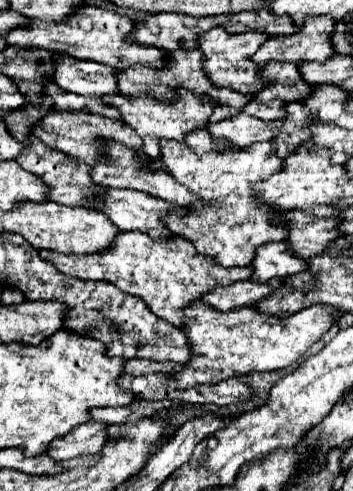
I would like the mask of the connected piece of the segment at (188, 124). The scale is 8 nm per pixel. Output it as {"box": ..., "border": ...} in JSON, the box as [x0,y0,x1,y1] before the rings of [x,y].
{"box":[102,89,216,159],"border":[[[180,89],[180,93],[176,93],[176,95],[178,95],[176,101],[156,101],[156,97],[148,97],[148,95],[108,95],[108,97],[102,97],[102,101],[108,101],[108,105],[112,105],[120,111],[122,121],[126,125],[132,125],[132,129],[136,129],[136,133],[140,133],[140,137],[144,137],[144,153],[148,157],[158,159],[160,157],[160,147],[158,147],[160,139],[182,141],[188,131],[194,131],[208,121],[208,117],[212,115],[212,109],[216,105],[216,101],[212,101],[210,97],[200,97],[200,95],[194,95],[184,89]]]}

